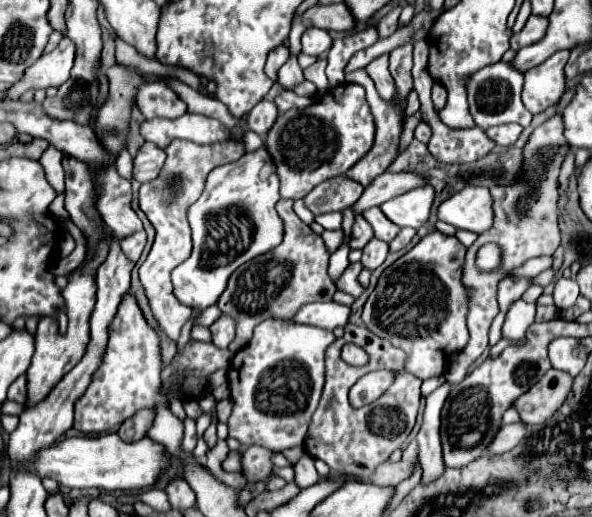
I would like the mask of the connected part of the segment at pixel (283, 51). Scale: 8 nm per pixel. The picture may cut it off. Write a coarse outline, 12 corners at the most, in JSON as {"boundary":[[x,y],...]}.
{"boundary":[[285,44],[267,54],[265,74],[277,80],[277,70],[289,60]]}

